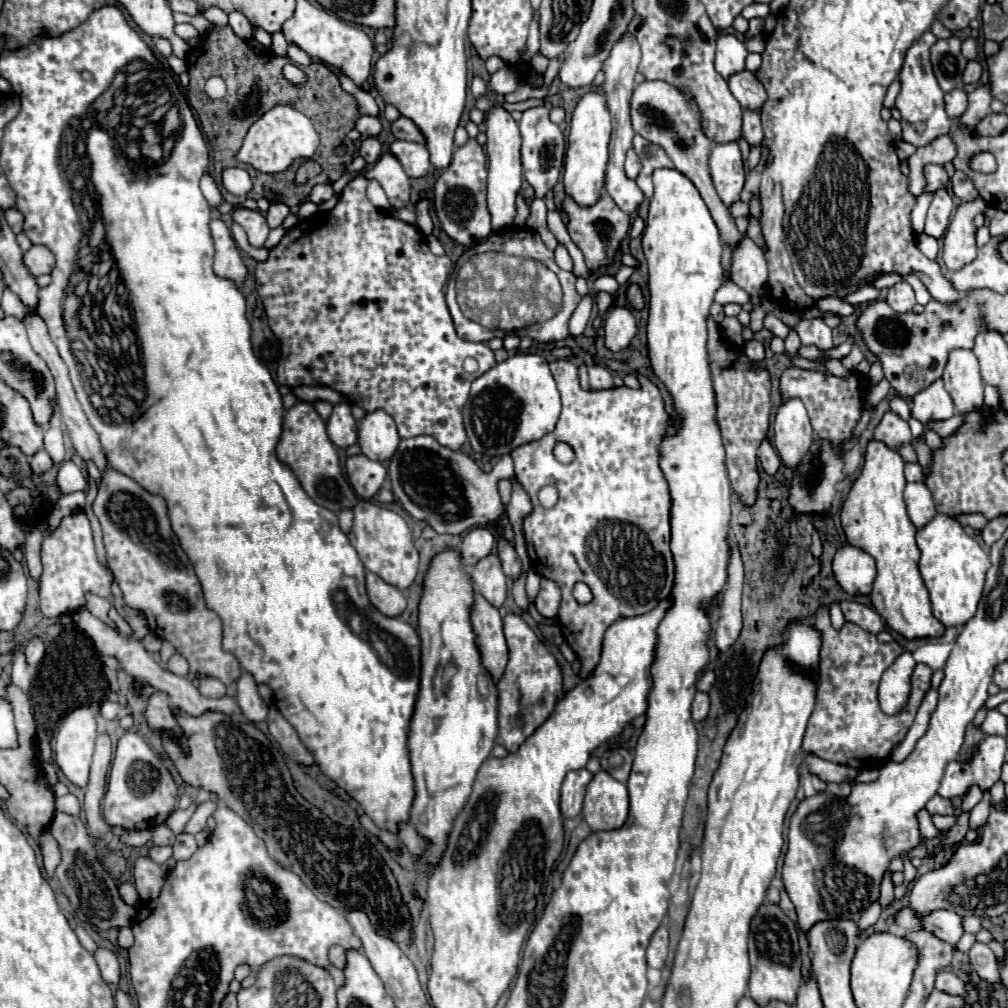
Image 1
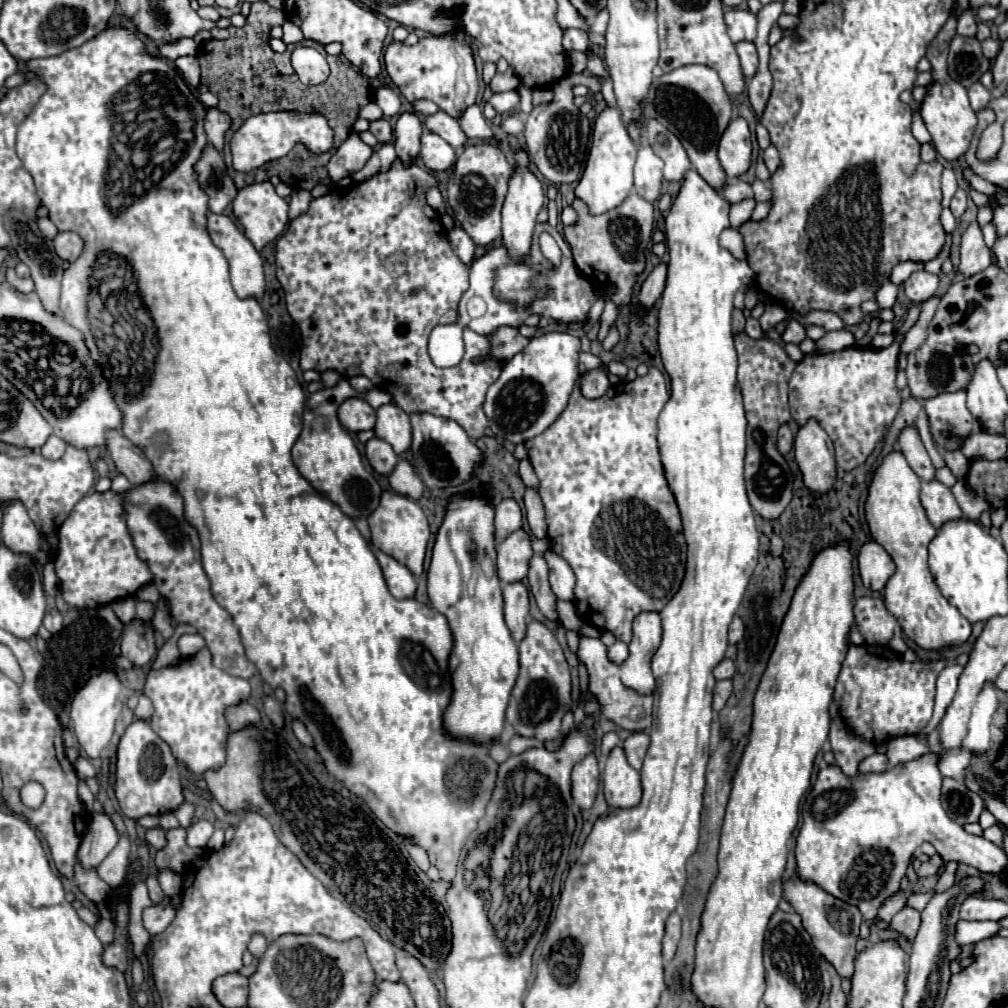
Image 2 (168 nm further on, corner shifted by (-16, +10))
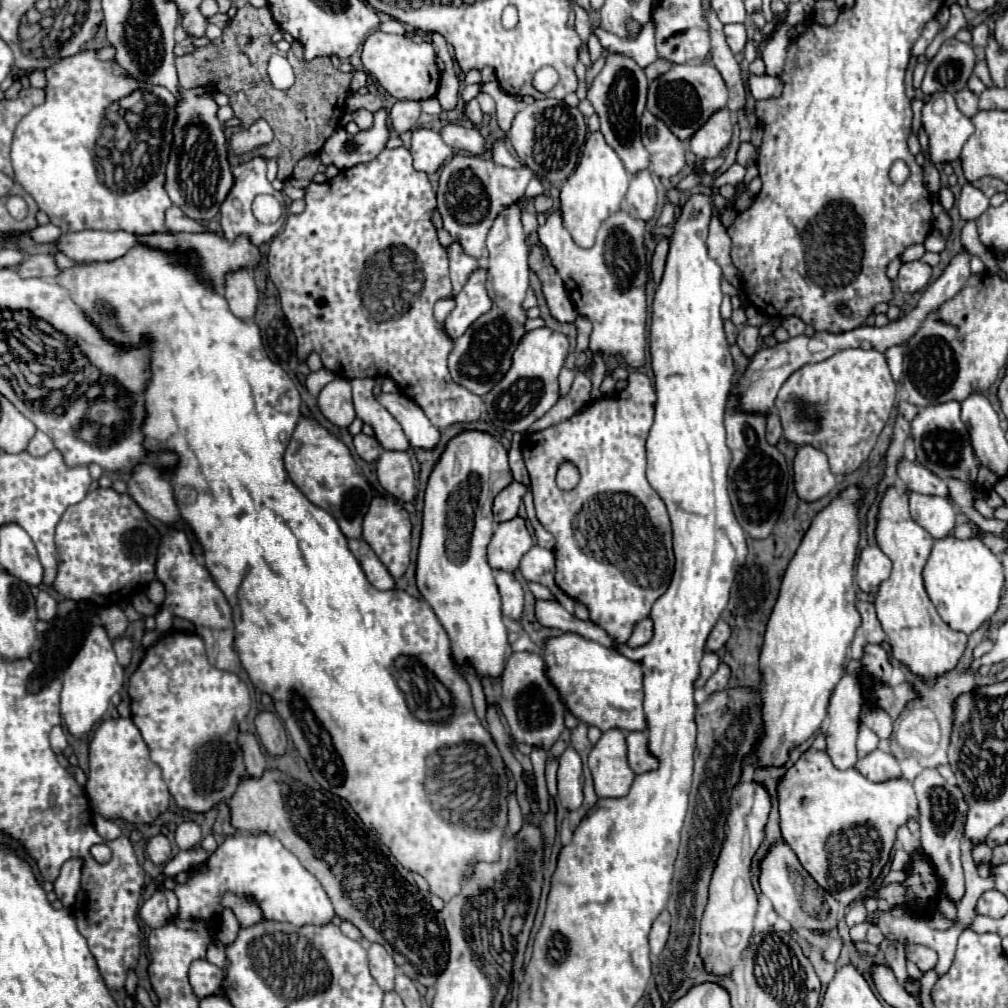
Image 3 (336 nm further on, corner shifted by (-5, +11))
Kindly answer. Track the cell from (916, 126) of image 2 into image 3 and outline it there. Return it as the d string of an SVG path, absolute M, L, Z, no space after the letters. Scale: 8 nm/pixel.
M953 4L953 6L951 6L951 18L949 18L949 24L947 24L947 28L945 28L941 34L937 34L935 40L929 44L929 48L927 48L927 52L925 52L925 62L929 64L931 58L937 54L937 48L939 48L945 40L953 38L961 28L967 28L967 26L969 26L969 20L963 16L959 4Z

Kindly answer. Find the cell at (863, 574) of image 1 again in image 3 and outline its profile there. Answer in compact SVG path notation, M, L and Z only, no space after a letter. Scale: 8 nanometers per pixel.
M865 546L857 558L857 572L855 580L863 592L877 592L879 584L889 578L891 574L891 560L877 548Z

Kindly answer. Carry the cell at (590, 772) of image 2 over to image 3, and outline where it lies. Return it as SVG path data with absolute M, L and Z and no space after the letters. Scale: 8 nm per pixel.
M567 748L559 756L559 802L567 810L577 810L583 802L583 768L581 758L573 748Z

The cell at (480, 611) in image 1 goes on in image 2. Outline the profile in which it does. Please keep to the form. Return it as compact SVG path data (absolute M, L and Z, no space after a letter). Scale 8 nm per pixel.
M522 581L516 583L504 583L504 617L506 625L512 631L512 637L516 641L522 641L526 635L526 621L530 613L530 601L528 601L528 589Z

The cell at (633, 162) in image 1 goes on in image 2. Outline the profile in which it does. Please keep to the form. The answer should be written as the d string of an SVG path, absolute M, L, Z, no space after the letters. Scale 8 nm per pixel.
M644 143L638 151L638 159L634 165L634 191L642 199L654 203L660 197L662 189L662 159L654 155L654 151Z

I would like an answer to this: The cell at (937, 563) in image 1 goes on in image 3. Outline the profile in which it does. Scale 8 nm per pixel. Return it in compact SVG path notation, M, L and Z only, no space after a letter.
M949 534L933 542L933 550L923 570L923 582L939 616L953 630L971 634L995 614L1005 582L1005 570L999 556L993 554L981 538L971 536L967 540L959 540Z

